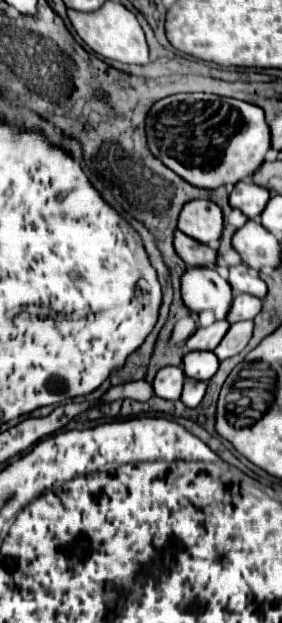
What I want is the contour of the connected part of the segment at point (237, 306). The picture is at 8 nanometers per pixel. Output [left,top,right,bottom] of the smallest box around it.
[227,295,261,323]

